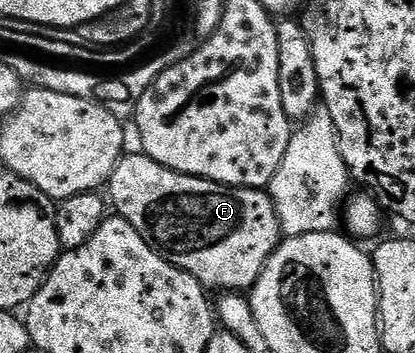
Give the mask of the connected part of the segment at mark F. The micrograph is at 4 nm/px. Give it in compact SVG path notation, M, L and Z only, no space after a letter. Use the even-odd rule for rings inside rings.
M127 153L116 164L108 183L109 201L117 217L128 220L149 246L163 254L176 268L188 272L210 292L246 292L254 287L266 261L283 241L282 221L266 190L216 184L156 164L146 154Z

